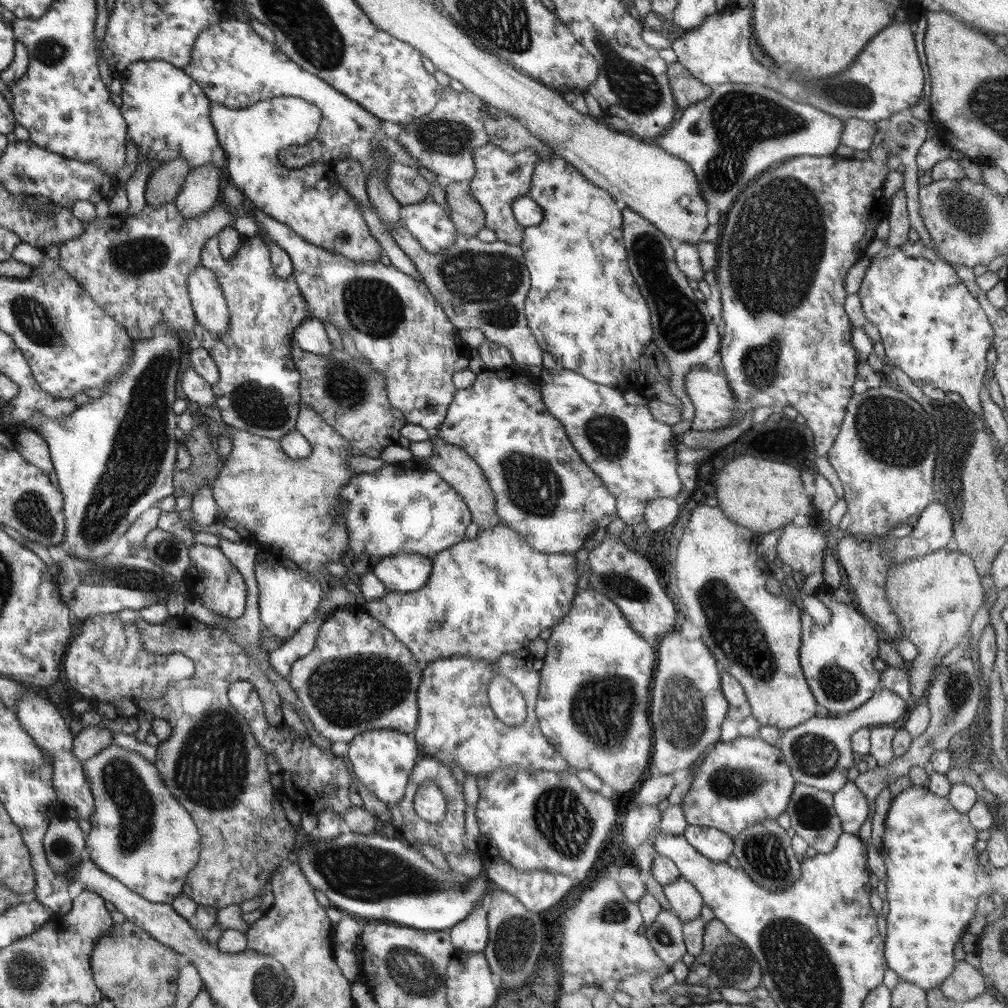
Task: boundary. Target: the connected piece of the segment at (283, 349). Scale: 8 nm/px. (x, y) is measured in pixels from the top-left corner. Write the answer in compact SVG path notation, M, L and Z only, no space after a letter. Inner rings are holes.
M258 232L248 238L247 243L238 249L232 260L228 260L223 256L218 242L215 239L208 240L202 249L203 265L216 273L226 294L227 304L230 306L230 327L226 334L217 336L198 324L193 332L193 344L208 349L219 367L221 378L212 388L222 421L227 426L276 440L295 430L302 398L299 388L302 377L291 355L294 347L292 338L299 324L312 320L312 316L310 308L307 308L306 297L302 295L302 289L294 277L280 278L275 272L269 243L269 238L264 233Z

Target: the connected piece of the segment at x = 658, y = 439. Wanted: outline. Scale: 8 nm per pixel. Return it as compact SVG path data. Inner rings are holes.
M562 367L541 370L542 402L567 432L580 458L616 497L616 514L634 527L644 521L645 508L658 498L683 499L678 477L677 444L673 425L654 418L647 405L628 404L623 391L584 378Z

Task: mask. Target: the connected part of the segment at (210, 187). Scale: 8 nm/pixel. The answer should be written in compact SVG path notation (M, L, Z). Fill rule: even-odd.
M215 164L192 168L175 198L174 204L178 206L180 214L194 219L214 208L220 196L221 177Z

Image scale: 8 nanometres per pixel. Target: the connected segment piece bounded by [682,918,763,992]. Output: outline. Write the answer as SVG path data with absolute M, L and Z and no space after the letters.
M712 919L703 928L703 951L689 966L684 982L702 985L707 991L715 988L730 987L752 992L762 980L762 968L748 947L728 930L718 919Z

